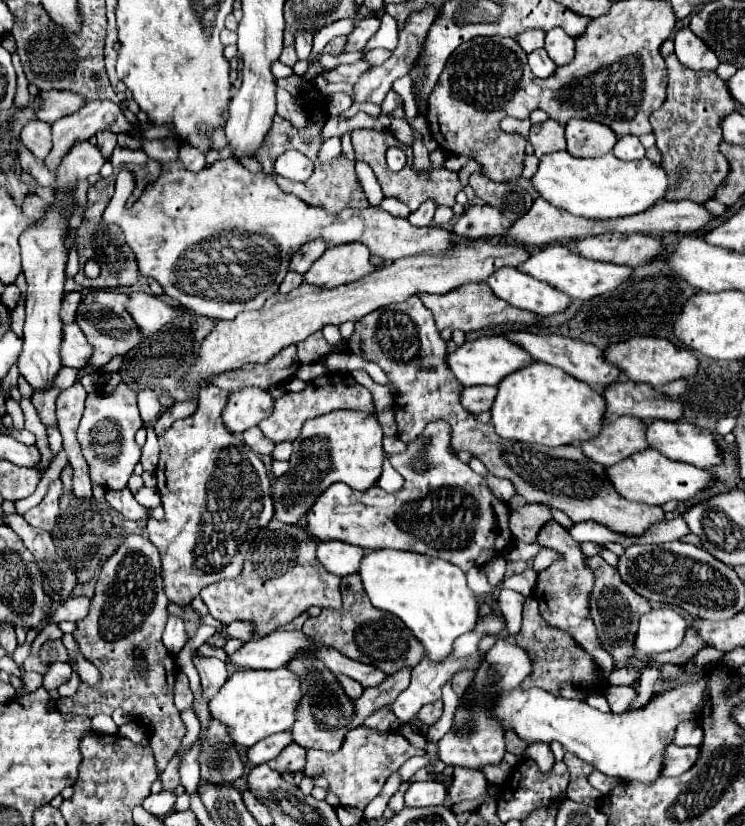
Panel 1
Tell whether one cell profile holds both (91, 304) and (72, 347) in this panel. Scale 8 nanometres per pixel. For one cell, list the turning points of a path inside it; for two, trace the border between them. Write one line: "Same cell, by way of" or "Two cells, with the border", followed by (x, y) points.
Two cells, with the border (76, 323), (94, 348), (90, 366)

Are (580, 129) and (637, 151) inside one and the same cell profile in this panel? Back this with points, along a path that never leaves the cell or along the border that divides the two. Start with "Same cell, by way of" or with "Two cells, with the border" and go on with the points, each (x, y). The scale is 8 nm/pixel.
Two cells, with the border (613, 151), (613, 148), (617, 143), (618, 137)

